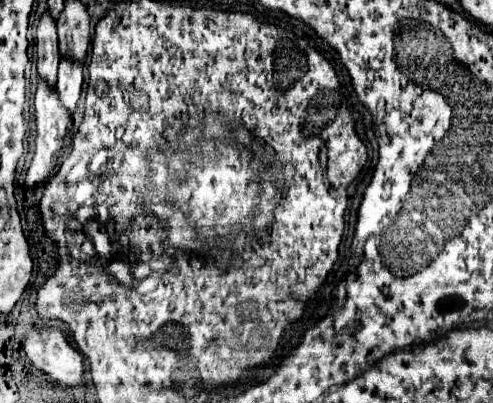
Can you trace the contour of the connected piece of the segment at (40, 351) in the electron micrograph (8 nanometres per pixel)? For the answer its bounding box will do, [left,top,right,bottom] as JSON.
[25,329,85,387]

